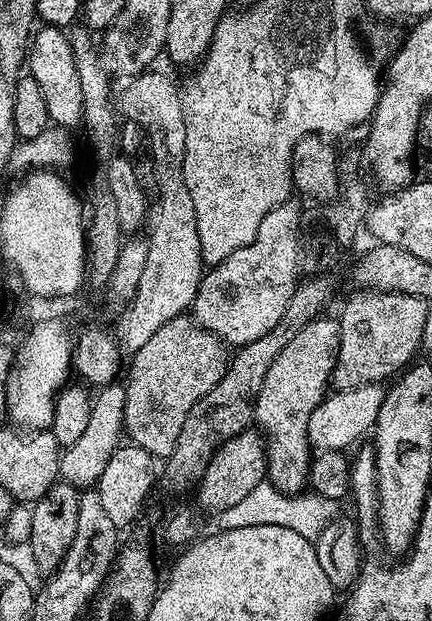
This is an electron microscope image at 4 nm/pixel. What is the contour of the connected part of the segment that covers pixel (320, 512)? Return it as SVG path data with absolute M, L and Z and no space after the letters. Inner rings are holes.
M264 481L256 485L256 489L252 489L252 493L247 493L237 505L217 512L216 519L217 526L223 531L244 529L248 525L284 525L284 529L292 529L300 533L300 537L313 541L320 537L324 525L328 525L328 521L332 521L339 511L339 504L328 497L320 497L313 493L285 495L282 491L277 491L269 481Z

